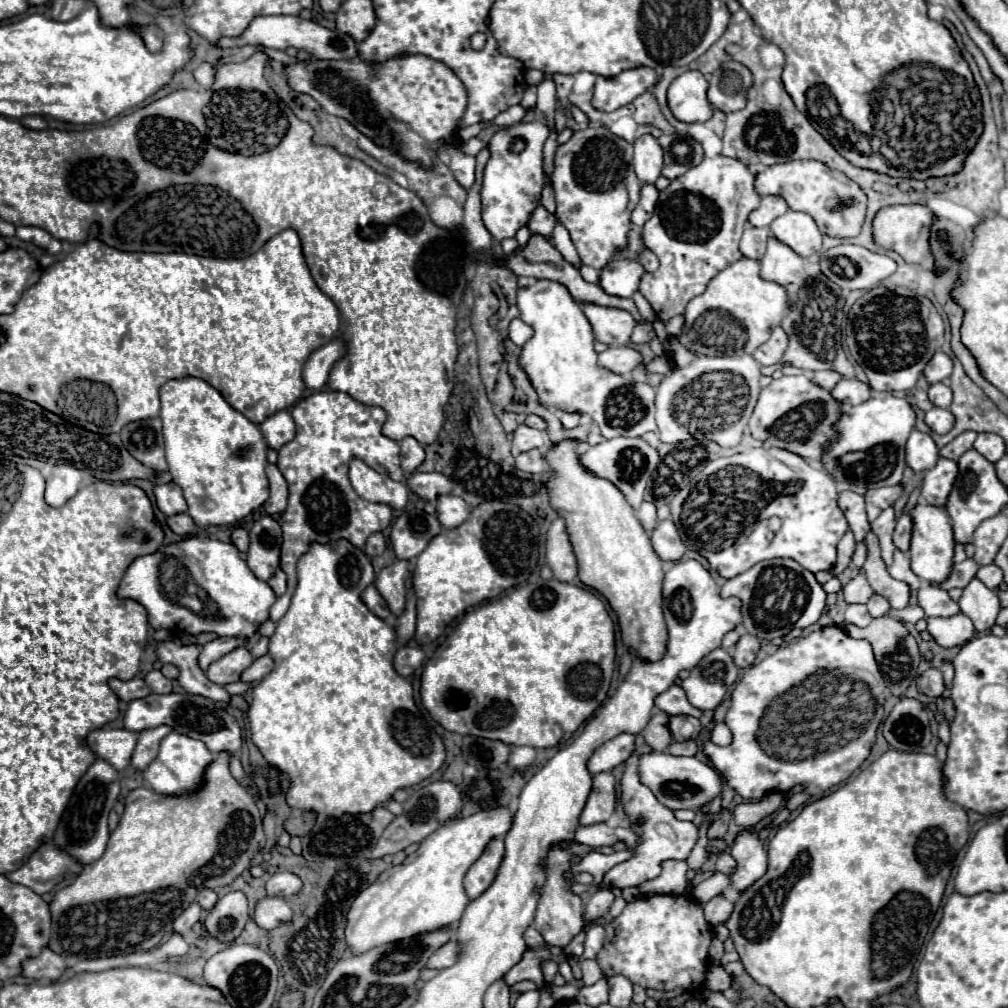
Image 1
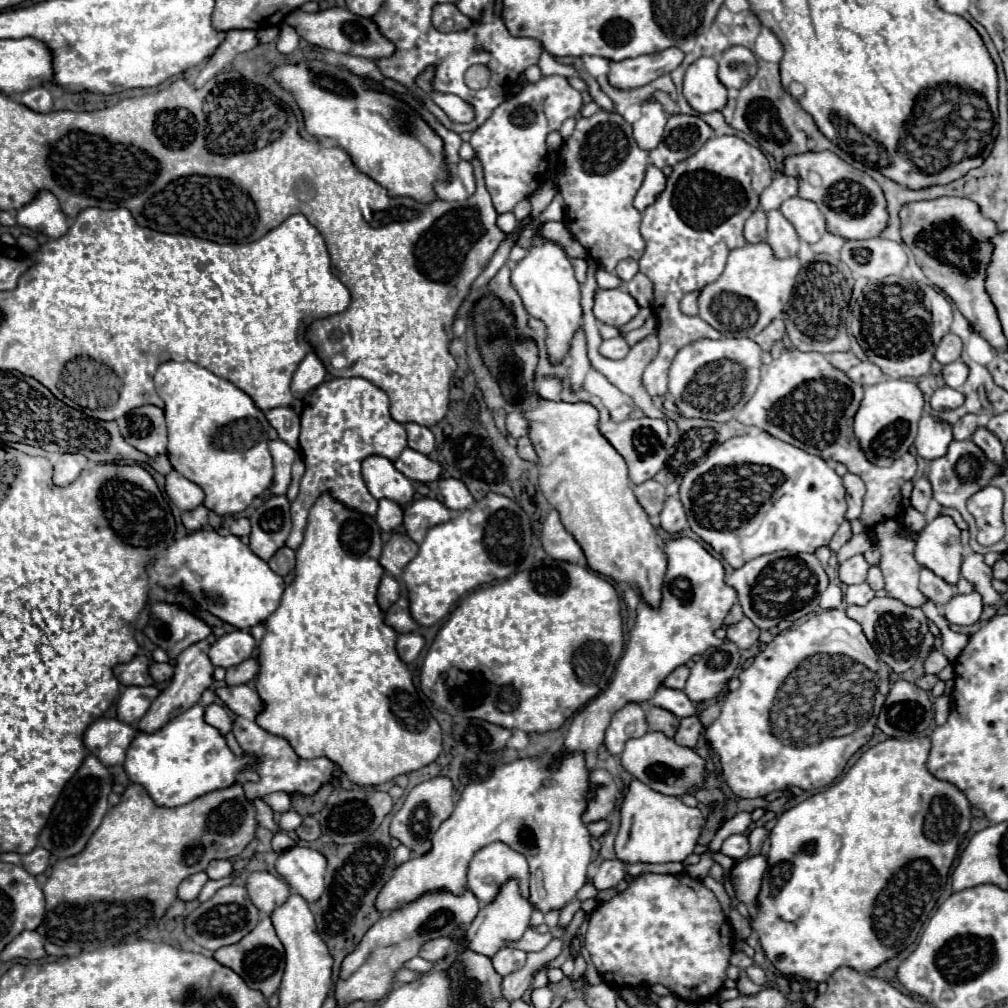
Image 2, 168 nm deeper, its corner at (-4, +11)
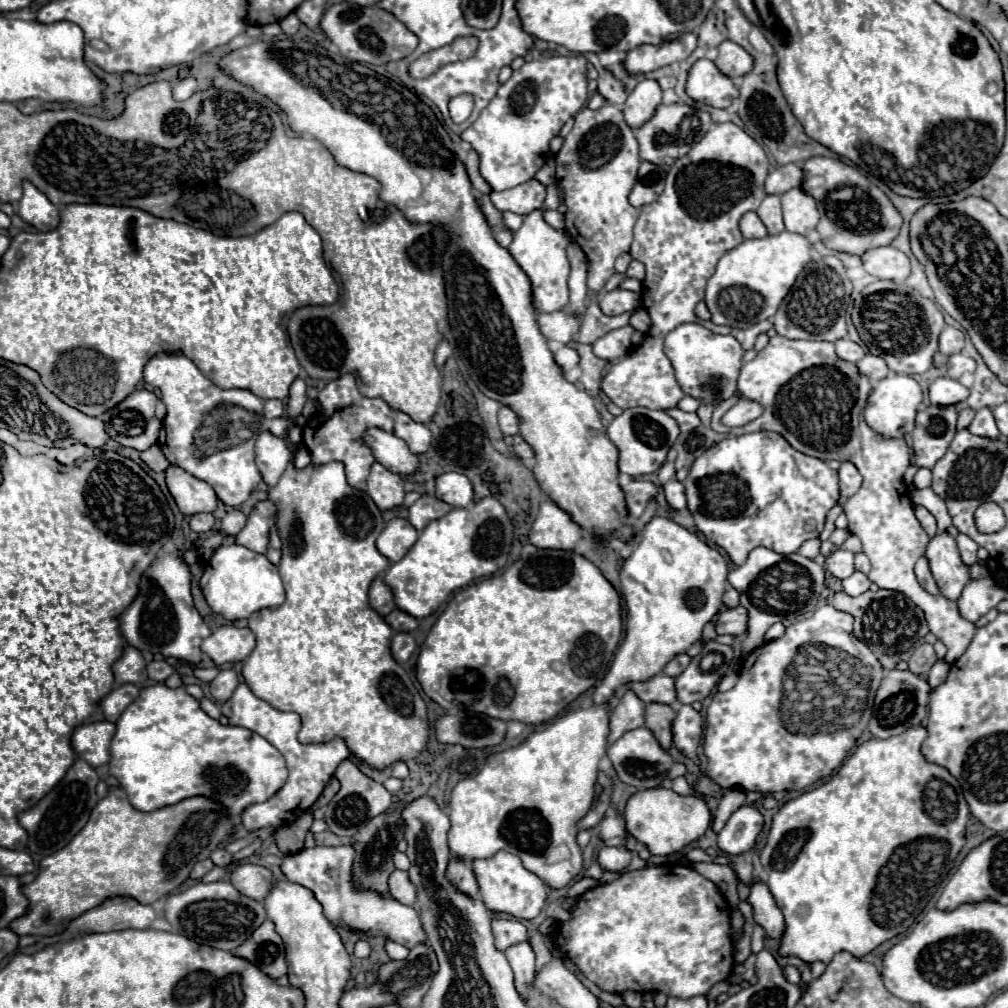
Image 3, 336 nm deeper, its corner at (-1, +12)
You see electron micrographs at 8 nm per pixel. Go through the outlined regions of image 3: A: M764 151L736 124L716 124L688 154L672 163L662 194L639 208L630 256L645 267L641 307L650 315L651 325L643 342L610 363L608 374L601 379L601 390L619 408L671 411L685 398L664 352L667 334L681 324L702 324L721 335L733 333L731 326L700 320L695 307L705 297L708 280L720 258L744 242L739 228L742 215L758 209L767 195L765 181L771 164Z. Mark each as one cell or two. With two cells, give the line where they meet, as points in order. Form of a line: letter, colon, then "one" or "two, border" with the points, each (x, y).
A: one

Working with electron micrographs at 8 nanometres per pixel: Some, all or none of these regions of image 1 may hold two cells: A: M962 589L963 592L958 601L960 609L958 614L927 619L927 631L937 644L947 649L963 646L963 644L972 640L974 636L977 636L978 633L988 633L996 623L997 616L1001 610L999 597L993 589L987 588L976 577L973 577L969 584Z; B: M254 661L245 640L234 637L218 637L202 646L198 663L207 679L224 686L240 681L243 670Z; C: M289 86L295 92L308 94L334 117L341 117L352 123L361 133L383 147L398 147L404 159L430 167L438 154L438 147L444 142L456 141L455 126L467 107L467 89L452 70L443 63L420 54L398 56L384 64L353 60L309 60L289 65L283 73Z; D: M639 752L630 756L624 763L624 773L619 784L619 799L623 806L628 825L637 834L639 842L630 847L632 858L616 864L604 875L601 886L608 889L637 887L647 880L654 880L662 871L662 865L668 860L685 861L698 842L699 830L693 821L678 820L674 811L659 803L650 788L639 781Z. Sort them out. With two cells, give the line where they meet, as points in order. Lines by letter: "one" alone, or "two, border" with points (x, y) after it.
A: two, border (960, 611), (972, 621), (974, 630), (977, 633)
B: two, border (246, 645), (238, 645), (220, 656), (206, 671)
C: one
D: one

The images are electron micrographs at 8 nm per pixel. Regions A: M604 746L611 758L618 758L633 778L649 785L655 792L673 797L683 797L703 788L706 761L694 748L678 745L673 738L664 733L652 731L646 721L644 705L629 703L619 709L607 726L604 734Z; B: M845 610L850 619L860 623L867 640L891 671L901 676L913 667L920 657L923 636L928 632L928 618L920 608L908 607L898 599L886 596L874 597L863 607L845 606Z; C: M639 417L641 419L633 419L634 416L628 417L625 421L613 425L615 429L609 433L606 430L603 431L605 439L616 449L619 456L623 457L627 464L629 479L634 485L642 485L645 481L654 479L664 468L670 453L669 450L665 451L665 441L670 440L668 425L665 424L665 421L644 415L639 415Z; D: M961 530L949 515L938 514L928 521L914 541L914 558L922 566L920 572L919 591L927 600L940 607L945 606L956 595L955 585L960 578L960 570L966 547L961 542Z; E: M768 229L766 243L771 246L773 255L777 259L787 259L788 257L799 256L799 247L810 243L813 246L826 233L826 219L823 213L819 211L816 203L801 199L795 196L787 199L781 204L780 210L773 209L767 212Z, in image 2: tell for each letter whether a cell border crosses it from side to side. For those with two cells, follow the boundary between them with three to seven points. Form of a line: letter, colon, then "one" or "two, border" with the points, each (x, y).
A: two, border (650, 731), (636, 738), (631, 738), (624, 745), (618, 757)
B: one
C: one
D: two, border (922, 568), (926, 567), (932, 570), (953, 586)
E: two, border (780, 209), (780, 212), (793, 227), (803, 244)

